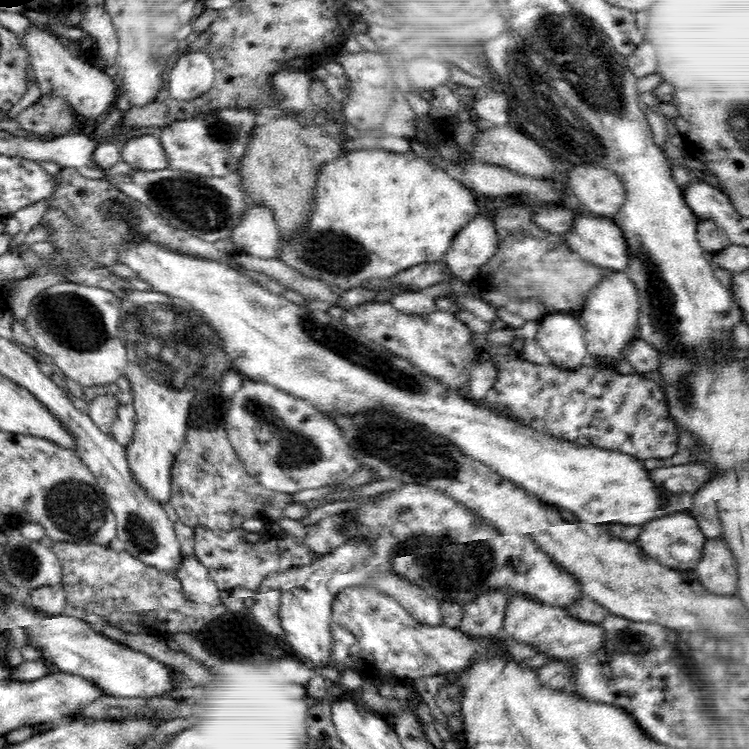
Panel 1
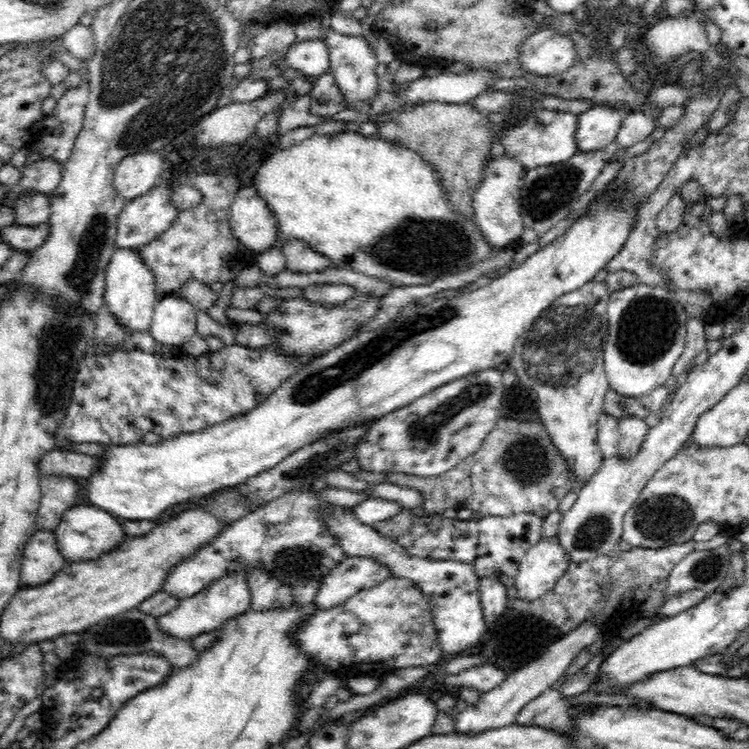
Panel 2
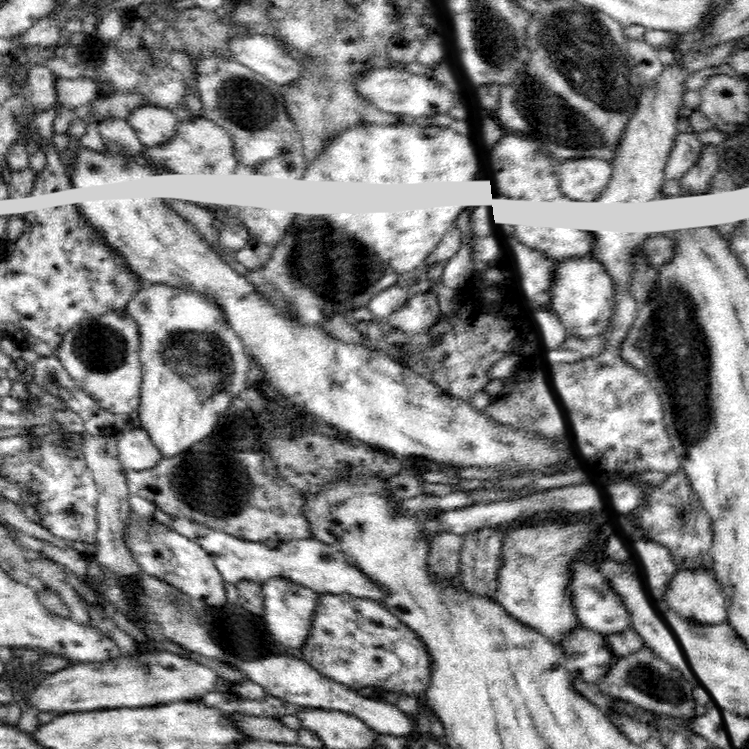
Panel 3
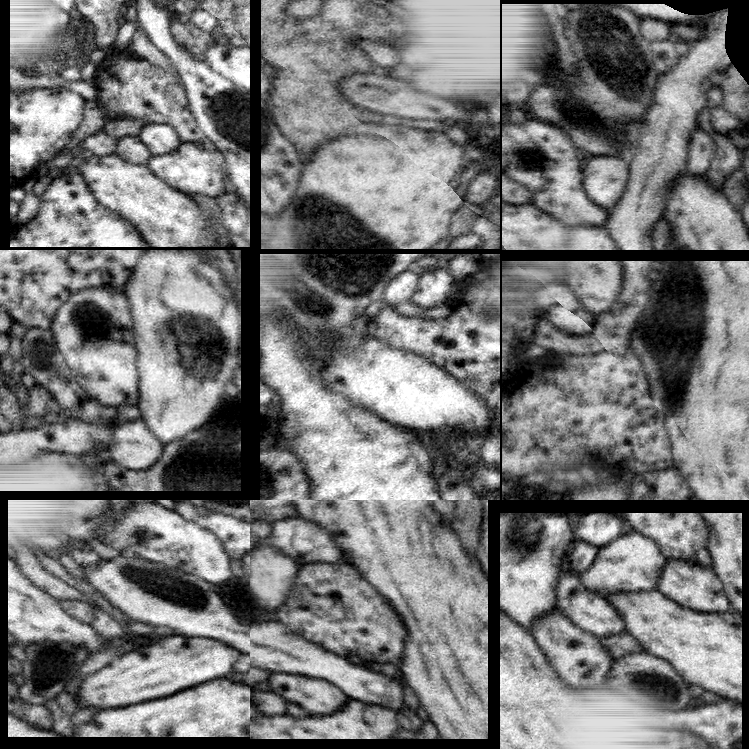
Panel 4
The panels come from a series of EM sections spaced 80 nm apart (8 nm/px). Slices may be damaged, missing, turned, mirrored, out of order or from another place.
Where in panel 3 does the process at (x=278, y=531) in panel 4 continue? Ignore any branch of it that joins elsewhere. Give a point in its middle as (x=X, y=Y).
(x=313, y=564)

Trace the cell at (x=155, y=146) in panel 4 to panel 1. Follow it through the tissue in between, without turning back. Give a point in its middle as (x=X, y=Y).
(x=142, y=152)

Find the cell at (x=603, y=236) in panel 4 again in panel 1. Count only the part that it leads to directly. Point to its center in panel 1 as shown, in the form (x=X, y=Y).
(x=609, y=317)

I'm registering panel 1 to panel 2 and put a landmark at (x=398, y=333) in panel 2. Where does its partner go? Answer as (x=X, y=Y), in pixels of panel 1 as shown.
(x=344, y=341)

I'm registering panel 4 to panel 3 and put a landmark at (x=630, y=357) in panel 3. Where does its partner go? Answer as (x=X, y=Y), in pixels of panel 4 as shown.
(x=630, y=343)

